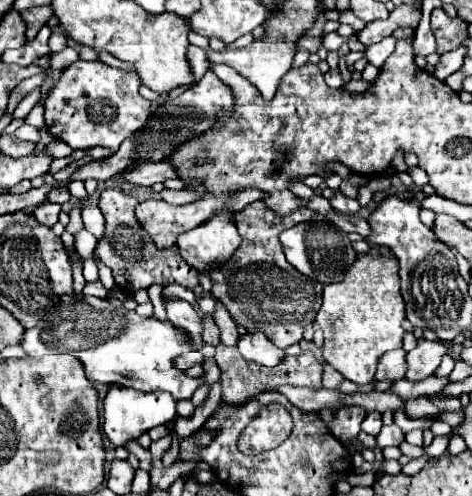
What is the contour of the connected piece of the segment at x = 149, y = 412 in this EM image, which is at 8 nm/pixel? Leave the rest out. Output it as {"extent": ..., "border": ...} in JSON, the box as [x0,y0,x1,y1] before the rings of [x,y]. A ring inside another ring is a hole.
{"extent":[104,384,176,446],"border":[[[112,384],[104,398],[104,432],[114,446],[124,446],[124,442],[138,438],[142,432],[148,432],[154,426],[166,424],[176,416],[176,400],[168,392],[136,392],[134,388],[124,388]]]}

